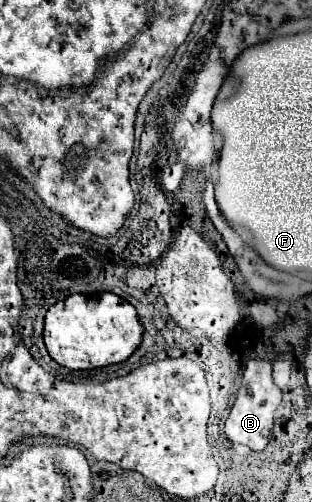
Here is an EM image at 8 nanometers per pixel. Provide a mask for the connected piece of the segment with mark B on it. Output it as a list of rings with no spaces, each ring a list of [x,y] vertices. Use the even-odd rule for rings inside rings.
[[[251,359],[245,365],[243,381],[237,391],[237,399],[229,411],[225,421],[225,435],[231,443],[239,443],[249,447],[251,451],[263,451],[269,443],[271,427],[273,427],[273,411],[281,405],[281,389],[275,387],[271,377],[271,363],[263,359]]]

